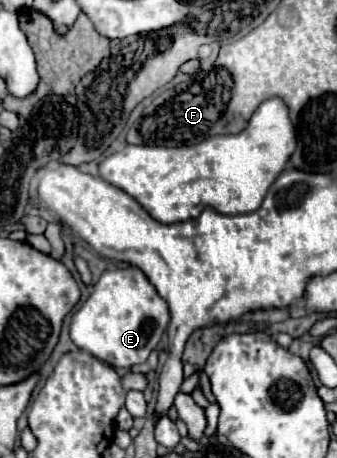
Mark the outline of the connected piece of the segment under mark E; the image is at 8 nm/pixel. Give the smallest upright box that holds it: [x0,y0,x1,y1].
[70,266,170,368]

